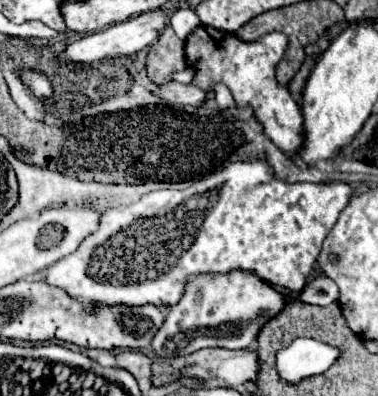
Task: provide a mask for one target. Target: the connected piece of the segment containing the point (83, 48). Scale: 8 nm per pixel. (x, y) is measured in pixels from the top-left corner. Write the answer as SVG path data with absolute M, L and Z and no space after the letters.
M154 9L154 11L142 13L140 17L132 17L132 19L124 21L124 23L112 25L106 31L92 33L92 35L84 35L78 41L74 41L72 45L68 45L64 49L64 53L58 55L58 59L74 61L74 63L88 63L90 65L94 61L102 61L104 57L106 59L114 59L118 55L134 55L134 53L150 47L158 39L158 35L162 33L162 29L166 27L166 19L170 17L170 13L172 11L166 11L166 9Z

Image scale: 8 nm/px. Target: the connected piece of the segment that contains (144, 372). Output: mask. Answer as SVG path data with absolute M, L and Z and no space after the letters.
M124 349L116 355L116 367L130 371L136 379L150 377L150 363L152 363L150 357L132 349Z

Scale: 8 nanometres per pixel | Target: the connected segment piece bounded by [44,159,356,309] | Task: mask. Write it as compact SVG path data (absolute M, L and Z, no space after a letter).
M258 159L256 161L248 161L248 163L226 163L220 171L216 171L212 175L206 175L200 181L194 181L184 191L154 191L154 193L148 193L148 195L140 197L132 205L116 207L116 209L110 209L110 211L102 213L98 229L94 233L90 233L74 253L70 253L68 257L64 257L64 259L56 261L54 265L50 265L44 281L48 285L52 285L52 287L64 289L72 299L82 303L86 309L114 307L114 305L128 305L128 307L140 307L140 305L162 307L162 305L168 305L170 307L170 305L176 305L182 299L184 289L186 289L186 281L188 281L188 277L192 273L194 275L200 275L200 273L230 273L230 271L236 271L236 269L252 271L260 279L264 279L266 283L282 285L282 287L288 287L290 291L302 291L302 287L306 283L306 277L310 275L312 267L318 261L318 255L320 255L320 249L322 249L322 241L326 239L326 235L334 227L340 211L350 203L350 199L354 195L356 195L356 189L352 185L348 185L348 183L296 183L296 185L284 183L284 181L274 177L274 173L270 171L270 167L264 161L258 161Z

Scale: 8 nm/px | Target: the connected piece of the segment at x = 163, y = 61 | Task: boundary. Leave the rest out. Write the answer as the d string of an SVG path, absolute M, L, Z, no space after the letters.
M168 25L156 45L150 47L146 69L152 73L176 73L184 71L188 67L186 57L184 57L184 43L176 39L176 33Z

